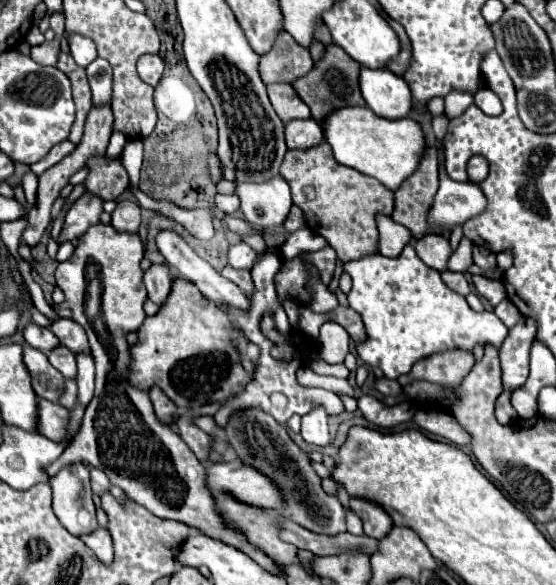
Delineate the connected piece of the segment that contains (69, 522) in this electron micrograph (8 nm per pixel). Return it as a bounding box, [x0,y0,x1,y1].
[52,463,96,533]

